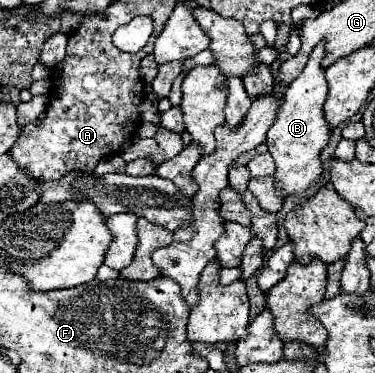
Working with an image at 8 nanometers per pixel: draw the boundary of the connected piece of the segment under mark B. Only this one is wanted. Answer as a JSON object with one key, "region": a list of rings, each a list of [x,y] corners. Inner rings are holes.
{"region":[[[325,42],[313,48],[303,72],[287,86],[281,98],[283,102],[279,106],[279,114],[267,132],[267,148],[277,164],[275,186],[277,190],[283,190],[287,196],[305,192],[309,184],[315,182],[323,172],[319,156],[331,136],[331,126],[327,126],[327,120],[323,116],[323,104],[329,94],[325,70],[321,68],[323,56],[325,56]]]}

